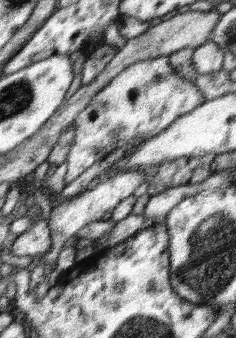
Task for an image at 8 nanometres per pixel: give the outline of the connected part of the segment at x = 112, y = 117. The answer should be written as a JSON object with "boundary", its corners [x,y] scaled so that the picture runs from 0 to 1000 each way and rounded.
{"boundary":[[[712,163],[661,175],[585,180],[551,198],[534,198],[517,216],[483,228],[432,269],[390,287],[373,314],[356,320],[314,358],[314,414],[297,432],[292,459],[280,467],[284,509],[275,541],[322,530],[352,506],[364,506],[394,482],[441,470],[458,453],[508,435],[530,438],[525,456],[572,447],[559,414],[593,408],[653,408],[686,396],[703,379],[729,373],[746,355],[805,337],[805,328],[835,322],[864,302],[856,272],[814,240],[784,234],[733,198],[720,198]]]}

